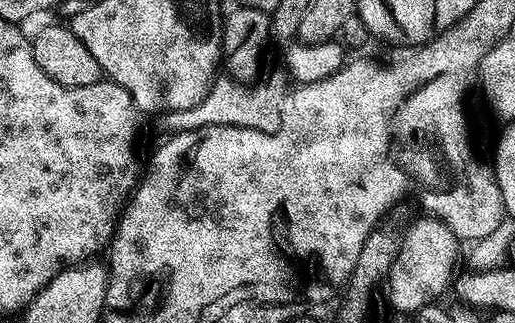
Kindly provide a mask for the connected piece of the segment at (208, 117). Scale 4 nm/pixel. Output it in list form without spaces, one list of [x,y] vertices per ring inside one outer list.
[[[284,72],[281,73],[275,73],[267,81],[253,87],[231,77],[218,76],[199,104],[191,108],[172,108],[162,114],[163,125],[167,129],[165,131],[174,134],[197,130],[199,127],[221,125],[242,126],[244,129],[274,133],[281,129],[285,97],[289,92],[288,78]]]

